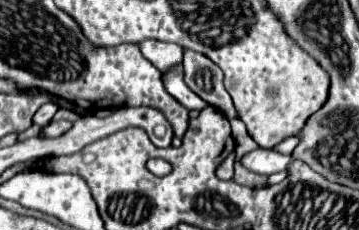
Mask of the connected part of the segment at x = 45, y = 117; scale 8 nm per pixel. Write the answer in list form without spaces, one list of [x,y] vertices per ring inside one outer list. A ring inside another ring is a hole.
[[[53,102],[43,104],[43,106],[35,112],[35,118],[33,118],[33,120],[35,120],[35,124],[37,124],[37,126],[41,126],[41,128],[43,128],[43,126],[47,126],[47,124],[51,122],[51,118],[53,118],[53,114],[55,114],[57,110],[59,110],[59,106],[57,106],[57,104],[53,104]]]

